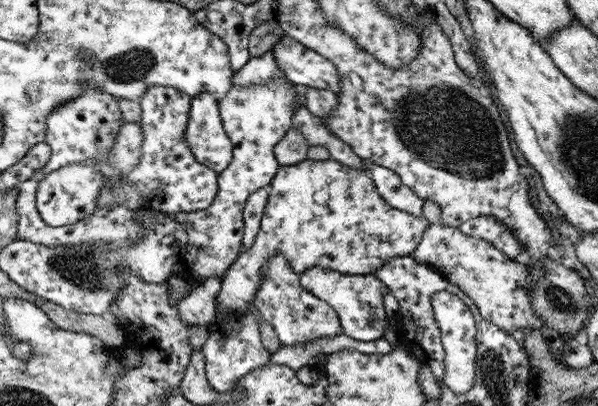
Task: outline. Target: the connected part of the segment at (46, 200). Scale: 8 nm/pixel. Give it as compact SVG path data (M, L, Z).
M82 159L52 171L40 181L36 194L36 207L41 220L51 227L61 227L78 223L94 214L97 198L105 183L107 178L100 173L98 159Z

